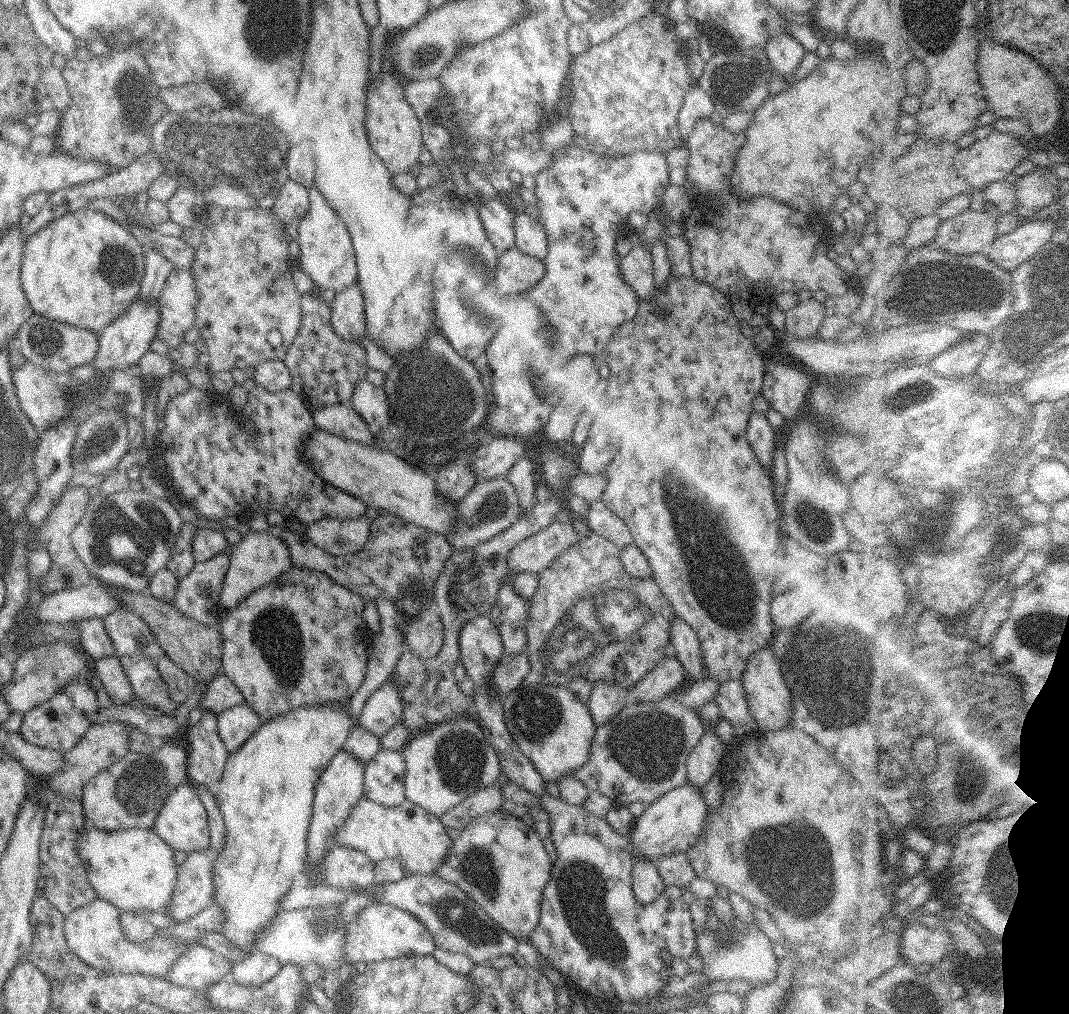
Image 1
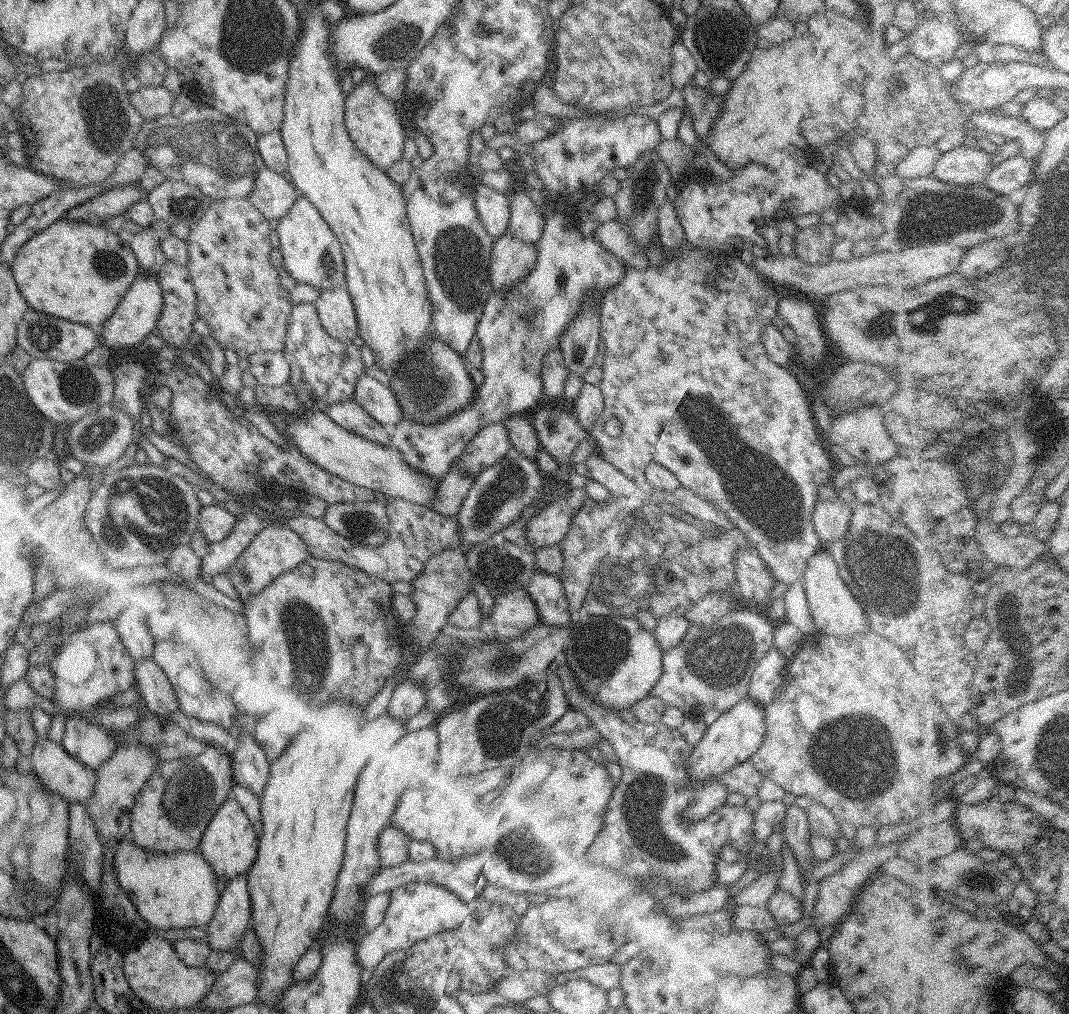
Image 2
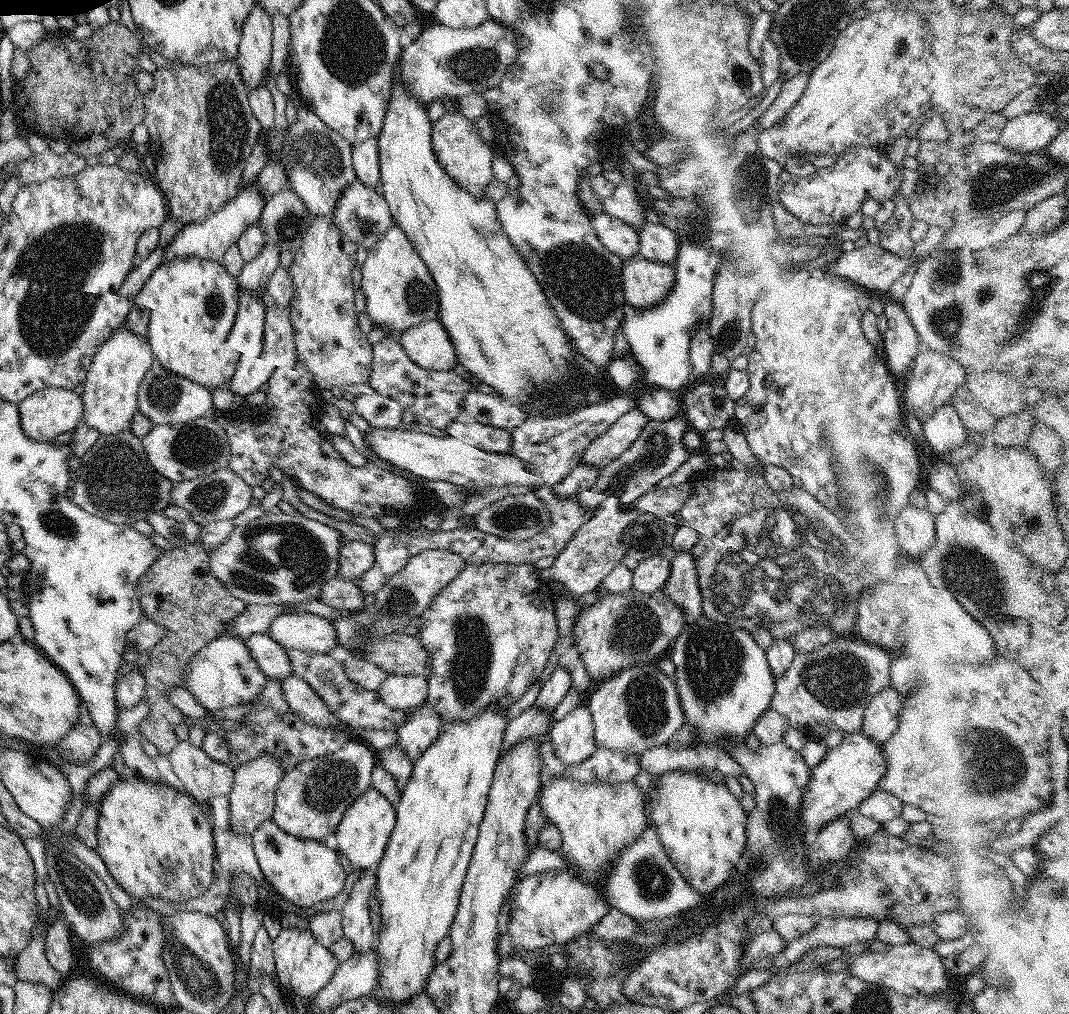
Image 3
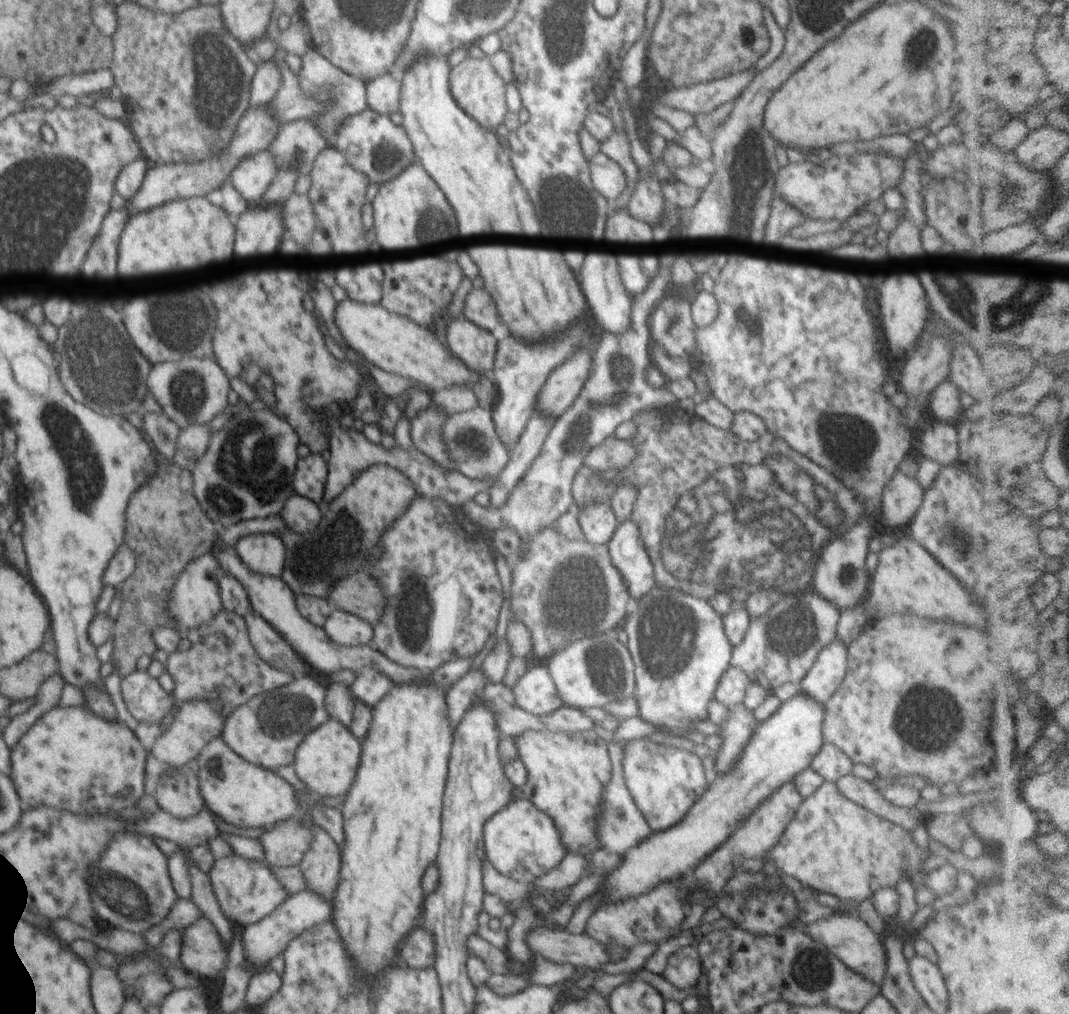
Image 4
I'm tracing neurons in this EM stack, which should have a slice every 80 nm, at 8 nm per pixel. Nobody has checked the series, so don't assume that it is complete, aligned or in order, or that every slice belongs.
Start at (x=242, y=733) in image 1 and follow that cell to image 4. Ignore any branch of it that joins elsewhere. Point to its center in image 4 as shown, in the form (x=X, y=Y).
(x=371, y=687)

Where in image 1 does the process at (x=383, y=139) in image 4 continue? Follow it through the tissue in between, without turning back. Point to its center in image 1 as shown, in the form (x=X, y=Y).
(x=293, y=202)

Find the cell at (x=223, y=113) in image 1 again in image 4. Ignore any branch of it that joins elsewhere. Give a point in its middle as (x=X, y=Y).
(x=319, y=79)

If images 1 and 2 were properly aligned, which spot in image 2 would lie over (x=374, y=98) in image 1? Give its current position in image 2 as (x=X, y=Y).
(x=350, y=90)

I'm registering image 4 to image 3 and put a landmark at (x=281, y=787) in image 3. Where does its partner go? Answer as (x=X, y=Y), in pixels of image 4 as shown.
(x=231, y=715)

